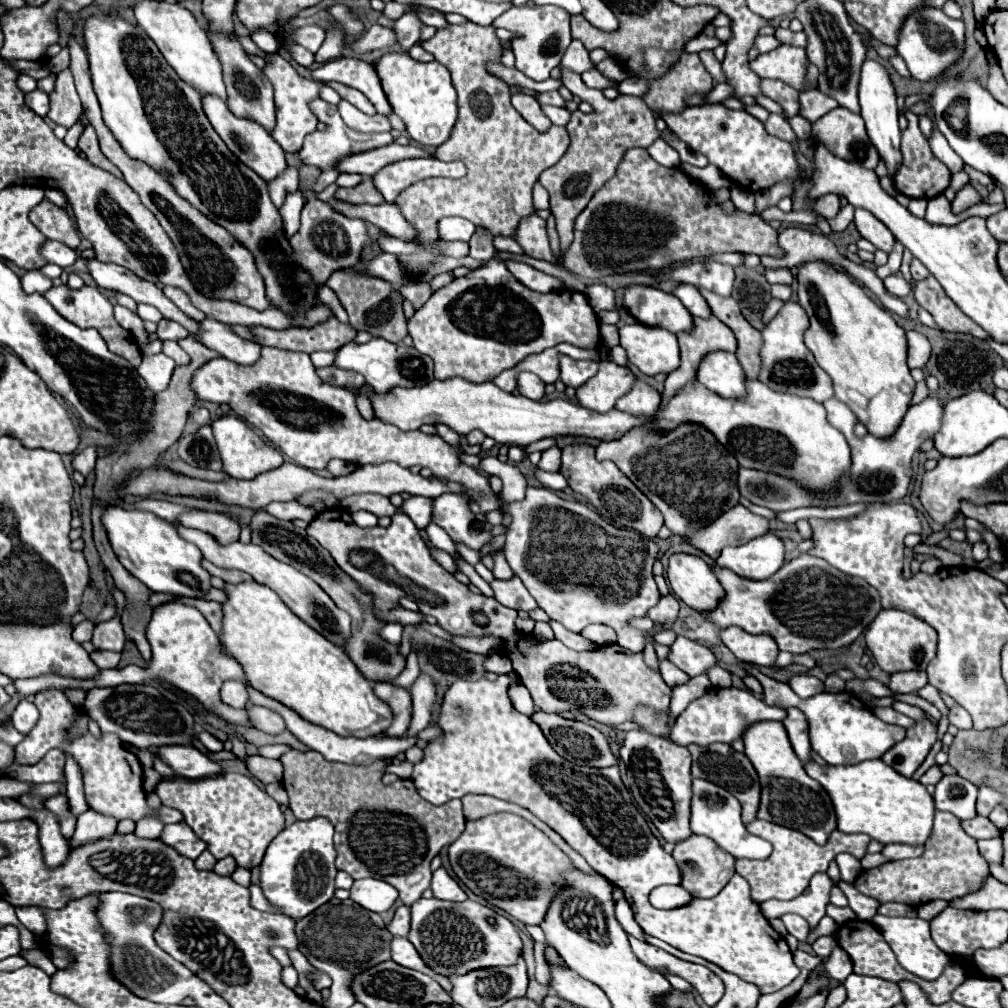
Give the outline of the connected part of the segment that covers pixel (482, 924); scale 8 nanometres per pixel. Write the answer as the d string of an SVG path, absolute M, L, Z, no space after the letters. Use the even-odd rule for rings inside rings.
M420 898L410 906L412 910L412 928L408 940L416 946L420 956L428 966L438 974L466 974L474 968L492 968L492 966L510 966L516 962L522 950L522 940L516 926L498 914L496 910L474 902L446 902L436 898Z

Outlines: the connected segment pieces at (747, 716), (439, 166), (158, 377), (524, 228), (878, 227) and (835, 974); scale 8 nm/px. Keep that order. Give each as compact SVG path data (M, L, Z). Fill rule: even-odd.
M714 686L702 698L692 700L688 708L676 718L676 724L670 732L670 740L680 746L688 746L688 744L710 746L714 742L732 744L734 740L740 740L752 724L764 722L764 720L784 720L784 716L786 716L786 710L768 706L760 696L752 694L750 690L742 690L734 686L730 688Z
M414 158L400 160L396 164L388 164L380 172L374 174L374 184L382 192L386 202L394 202L396 196L426 178L446 176L446 178L462 178L466 174L466 166L460 162L442 162L436 158Z
M160 352L154 356L144 356L142 364L136 370L146 380L148 388L160 392L170 384L175 367L174 360Z
M528 214L520 224L516 226L516 236L514 240L522 246L524 254L546 260L556 264L558 260L552 256L550 244L548 244L548 234L546 234L546 222L538 214Z
M858 208L856 214L854 214L854 224L856 224L862 238L870 240L876 248L884 250L886 254L892 252L892 248L896 244L896 238L892 236L892 232L880 220L876 220L876 216Z
M834 946L832 954L826 960L826 974L830 978L834 978L836 982L844 982L846 976L848 976L848 972L852 972L852 960L850 960L850 956L840 946Z

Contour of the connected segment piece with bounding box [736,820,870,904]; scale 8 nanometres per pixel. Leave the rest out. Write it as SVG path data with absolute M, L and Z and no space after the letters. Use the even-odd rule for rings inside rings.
M754 820L752 824L746 826L750 832L754 832L756 836L768 840L772 844L772 854L770 858L756 862L756 860L736 860L736 872L748 880L750 888L752 888L752 898L754 902L762 904L764 900L776 898L776 900L792 900L796 896L802 894L802 890L808 886L810 878L816 872L826 872L828 864L834 860L836 854L840 852L850 852L856 858L862 858L866 854L866 846L870 842L868 836L864 834L844 834L840 830L834 830L828 838L828 842L824 846L818 846L816 842L812 842L808 836L792 830L792 828L784 828L778 824L772 824L768 820Z

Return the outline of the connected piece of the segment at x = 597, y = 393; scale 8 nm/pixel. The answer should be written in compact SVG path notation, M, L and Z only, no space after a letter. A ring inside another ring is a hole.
M600 362L600 370L586 384L576 390L576 398L580 406L608 412L614 408L616 400L632 390L636 382L636 374L628 366L618 366L614 362Z

